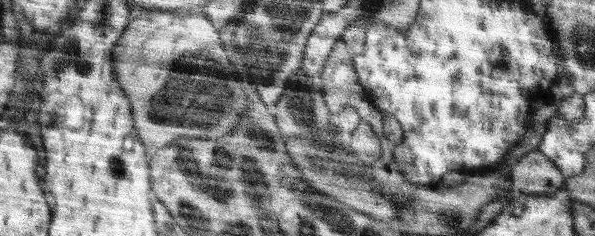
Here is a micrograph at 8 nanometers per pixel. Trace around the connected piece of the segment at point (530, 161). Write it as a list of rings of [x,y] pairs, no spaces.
[[[538,150],[519,157],[510,175],[516,194],[551,195],[564,188],[564,175],[556,164]]]

